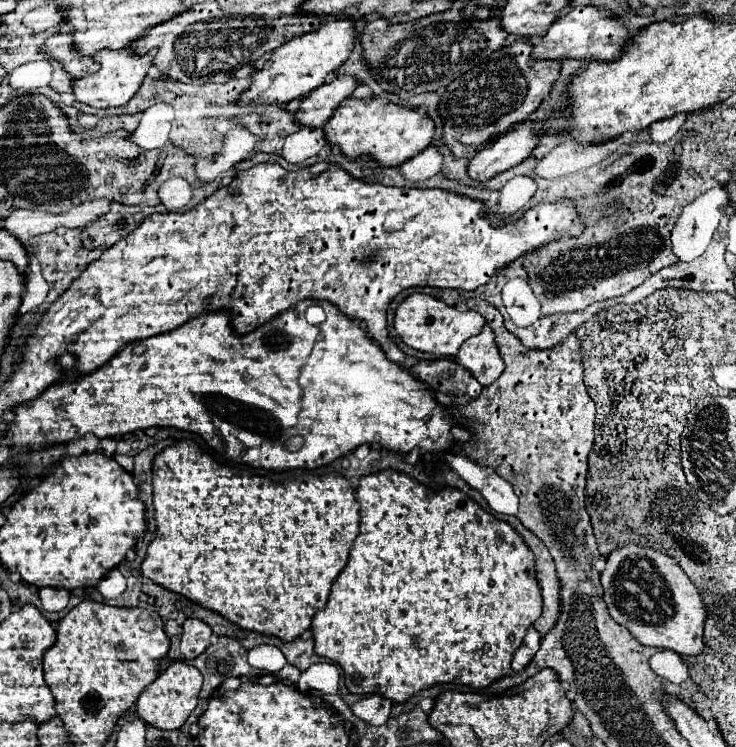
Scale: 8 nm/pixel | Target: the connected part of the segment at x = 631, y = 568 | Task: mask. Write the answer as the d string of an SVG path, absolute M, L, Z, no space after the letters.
M628 544L618 550L612 550L610 556L606 558L606 568L602 572L602 588L604 588L604 602L608 606L610 616L626 626L634 638L638 638L646 646L656 646L656 648L666 648L674 650L680 656L694 656L700 654L704 642L702 642L702 628L706 620L706 610L702 604L702 598L686 572L682 572L680 564L654 548L644 548L638 544Z

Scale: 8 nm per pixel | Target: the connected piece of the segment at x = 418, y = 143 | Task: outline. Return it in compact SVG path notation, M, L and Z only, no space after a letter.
M348 98L324 124L324 130L326 140L334 146L340 146L350 160L370 154L386 166L400 166L432 144L436 124L428 114L420 114L416 108L408 108L406 104L392 104L384 98Z

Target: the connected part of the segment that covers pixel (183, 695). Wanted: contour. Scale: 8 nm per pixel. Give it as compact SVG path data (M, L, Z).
M172 660L170 666L166 670L162 670L156 676L156 680L150 686L146 686L146 690L140 694L140 698L136 702L136 714L146 724L152 724L152 726L158 726L164 730L178 728L186 722L190 712L196 708L200 686L202 686L202 674L194 666L190 666L182 660Z

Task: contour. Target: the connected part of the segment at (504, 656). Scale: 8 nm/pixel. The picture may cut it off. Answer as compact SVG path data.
M392 468L380 470L376 474L366 474L360 478L356 488L356 500L360 504L360 534L350 550L350 558L346 568L332 584L332 592L324 610L320 610L312 618L312 634L314 634L314 650L318 656L326 656L336 662L344 670L346 688L352 694L376 694L380 692L384 698L392 702L404 702L414 696L422 688L430 688L434 684L466 684L472 688L486 688L490 682L510 674L510 660L516 648L520 646L526 630L532 622L542 614L542 596L536 580L536 560L532 550L526 546L522 536L504 520L494 518L486 510L482 510L472 498L456 488L444 488L440 492L432 492L428 486L410 478L408 474L396 472Z

